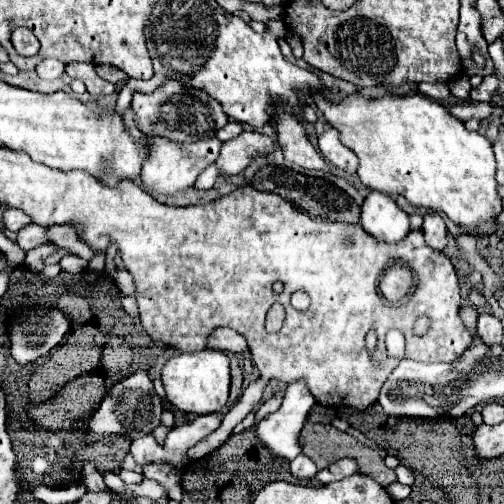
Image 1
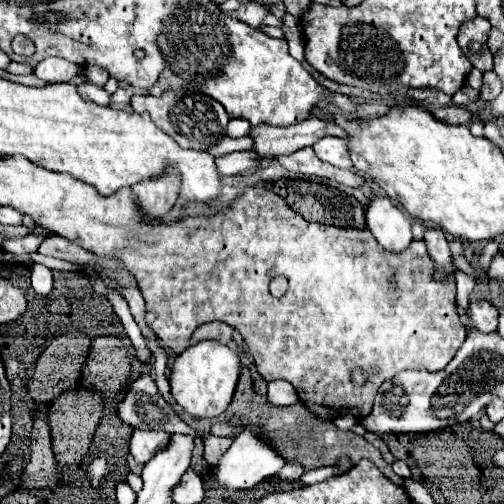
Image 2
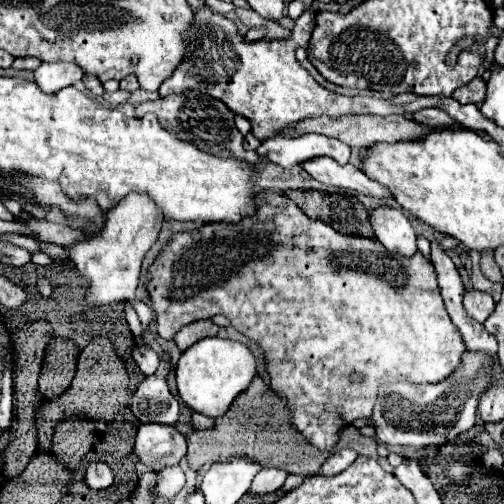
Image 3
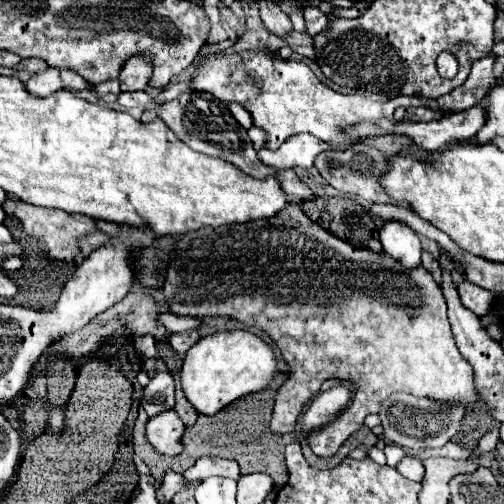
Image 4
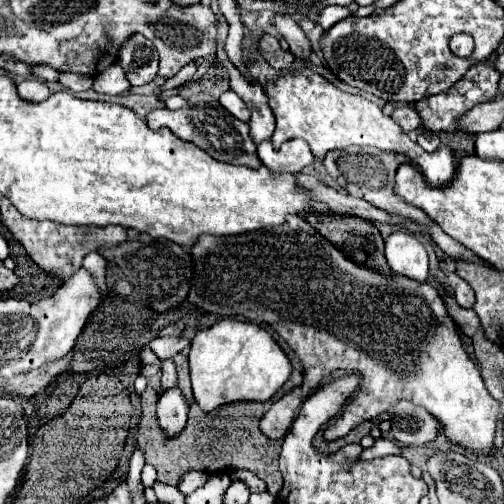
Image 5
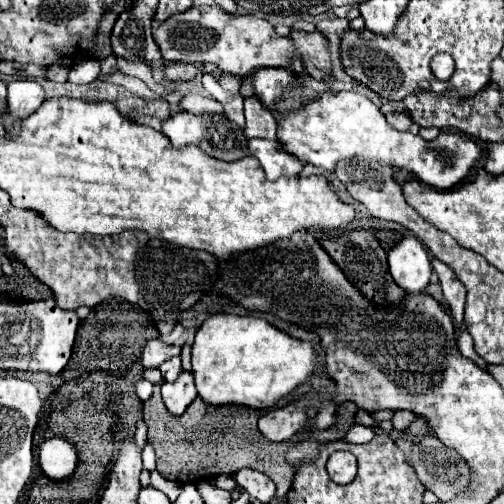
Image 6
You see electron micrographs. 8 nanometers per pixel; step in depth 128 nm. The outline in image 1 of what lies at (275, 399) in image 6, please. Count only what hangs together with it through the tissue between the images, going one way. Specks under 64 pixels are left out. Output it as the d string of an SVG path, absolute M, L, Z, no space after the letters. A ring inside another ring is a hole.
M214 348L174 354L162 368L162 382L170 404L174 404L178 410L192 414L220 412L228 402L228 390L230 390L228 354Z

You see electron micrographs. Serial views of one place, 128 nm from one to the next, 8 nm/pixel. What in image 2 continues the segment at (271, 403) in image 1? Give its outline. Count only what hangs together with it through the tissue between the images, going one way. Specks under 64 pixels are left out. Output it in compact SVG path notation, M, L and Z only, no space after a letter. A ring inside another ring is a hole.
M278 380L278 382L268 382L268 400L276 406L288 406L298 402L298 396L288 382Z

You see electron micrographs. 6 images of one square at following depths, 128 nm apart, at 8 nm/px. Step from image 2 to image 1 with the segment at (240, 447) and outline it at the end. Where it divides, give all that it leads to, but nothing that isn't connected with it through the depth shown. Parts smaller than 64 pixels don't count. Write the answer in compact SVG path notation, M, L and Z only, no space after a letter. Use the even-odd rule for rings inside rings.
M294 382L294 384L288 384L288 386L290 388L286 390L286 396L284 396L284 402L282 402L280 410L274 412L274 414L268 414L264 420L254 424L254 436L260 442L260 446L264 450L268 450L272 456L282 458L282 460L294 460L300 454L298 434L300 434L300 428L306 420L306 414L316 404L316 400L310 396L308 386L304 382Z

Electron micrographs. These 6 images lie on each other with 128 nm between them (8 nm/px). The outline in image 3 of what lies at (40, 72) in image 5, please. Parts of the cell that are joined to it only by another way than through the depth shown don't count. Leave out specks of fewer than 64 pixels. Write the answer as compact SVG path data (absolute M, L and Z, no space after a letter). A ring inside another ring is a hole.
M16 58L12 68L14 70L36 70L42 62L38 58Z

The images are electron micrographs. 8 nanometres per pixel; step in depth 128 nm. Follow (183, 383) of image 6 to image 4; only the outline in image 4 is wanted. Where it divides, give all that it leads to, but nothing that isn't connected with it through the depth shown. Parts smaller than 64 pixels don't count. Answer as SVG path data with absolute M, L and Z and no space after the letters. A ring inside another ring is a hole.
M168 408L166 412L160 412L158 416L148 420L146 426L146 436L150 444L160 450L160 454L174 456L180 454L184 444L182 444L182 434L184 434L184 422L176 414L174 408Z

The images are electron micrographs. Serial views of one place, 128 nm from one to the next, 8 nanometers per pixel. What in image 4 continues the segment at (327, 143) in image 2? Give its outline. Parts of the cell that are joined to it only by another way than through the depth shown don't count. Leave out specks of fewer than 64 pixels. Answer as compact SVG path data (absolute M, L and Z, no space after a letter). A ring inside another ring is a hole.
M300 134L300 136L288 138L278 150L262 148L257 152L257 156L262 163L272 168L280 168L280 162L284 162L288 168L296 168L296 166L310 168L318 152L322 150L330 150L328 144L324 144L322 140L316 140L316 136L312 134Z

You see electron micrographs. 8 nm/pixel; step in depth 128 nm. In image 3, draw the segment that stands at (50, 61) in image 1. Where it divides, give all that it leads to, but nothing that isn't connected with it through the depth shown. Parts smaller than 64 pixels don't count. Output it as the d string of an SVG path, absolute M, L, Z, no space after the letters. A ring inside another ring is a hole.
M42 62L34 72L36 84L46 94L56 94L66 86L72 86L82 80L84 72L72 62Z

